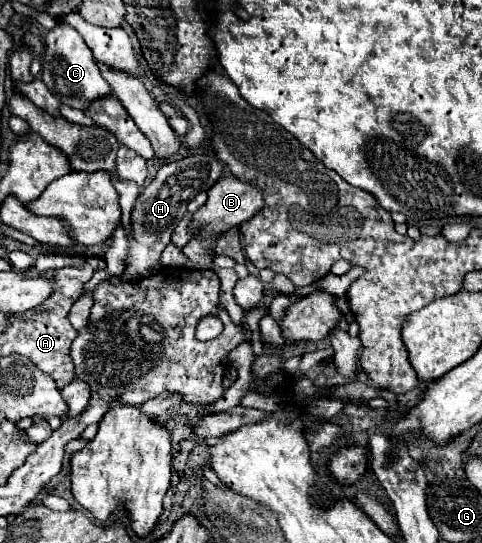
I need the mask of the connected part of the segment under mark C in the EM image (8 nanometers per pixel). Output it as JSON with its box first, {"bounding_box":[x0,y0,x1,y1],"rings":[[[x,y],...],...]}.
{"bounding_box":[42,22,110,110],"rings":[[[58,22],[52,30],[48,30],[44,38],[44,54],[42,54],[42,80],[58,96],[62,104],[68,104],[72,108],[84,110],[88,104],[96,98],[102,98],[110,94],[110,86],[106,80],[100,76],[100,70],[94,62],[94,56],[82,36],[70,28],[66,22]]]}

